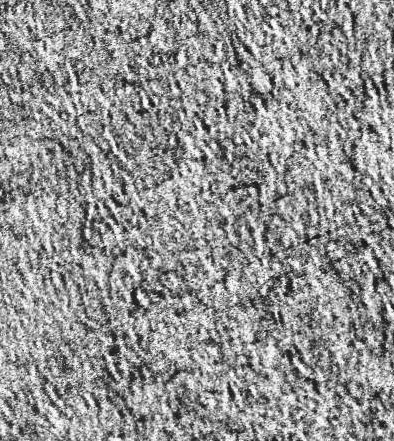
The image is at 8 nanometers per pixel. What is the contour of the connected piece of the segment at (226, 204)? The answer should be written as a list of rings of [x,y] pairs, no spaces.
[[[243,184],[235,190],[227,190],[219,202],[219,220],[231,224],[239,220],[257,200],[259,200],[259,186],[257,184]]]

